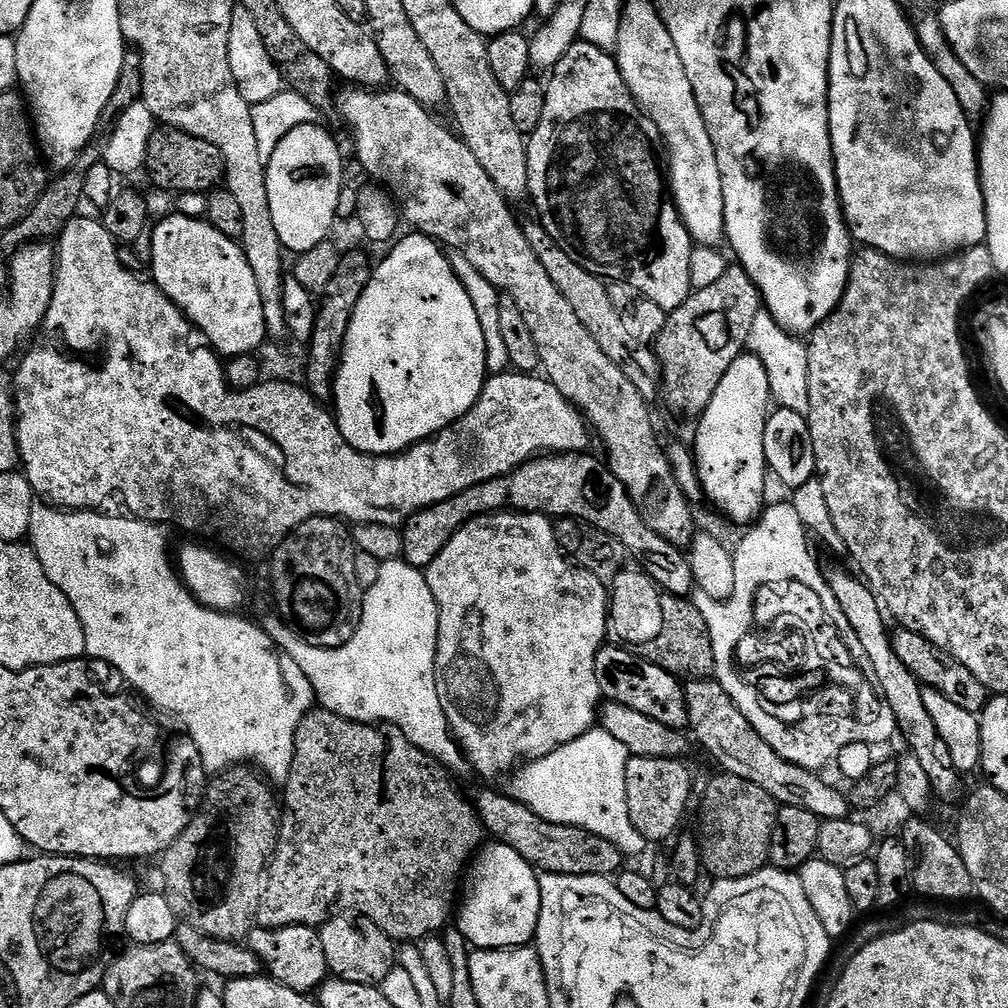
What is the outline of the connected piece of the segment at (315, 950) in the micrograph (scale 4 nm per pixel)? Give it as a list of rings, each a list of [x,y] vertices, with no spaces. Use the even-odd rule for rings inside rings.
[[[305,924],[281,928],[256,926],[248,933],[246,943],[249,950],[260,960],[263,971],[267,975],[295,992],[315,993],[330,976],[322,938],[316,928]]]

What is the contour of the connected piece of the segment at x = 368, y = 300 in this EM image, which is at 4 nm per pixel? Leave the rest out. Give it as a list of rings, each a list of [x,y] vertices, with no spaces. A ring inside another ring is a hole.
[[[423,234],[393,243],[387,255],[375,265],[369,284],[353,310],[336,371],[334,415],[346,442],[368,456],[405,452],[466,415],[480,397],[488,375],[482,325],[445,249]]]

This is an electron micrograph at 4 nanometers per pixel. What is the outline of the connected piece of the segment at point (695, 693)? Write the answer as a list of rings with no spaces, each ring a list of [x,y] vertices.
[[[709,678],[706,680],[694,680],[687,681],[684,687],[684,693],[686,694],[686,702],[688,706],[688,728],[690,729],[691,735],[694,737],[696,735],[696,740],[701,744],[702,747],[705,748],[706,751],[709,752],[710,755],[716,759],[716,764],[721,773],[737,776],[738,778],[746,778],[746,782],[754,782],[754,786],[762,786],[762,790],[766,790],[766,794],[770,794],[776,799],[777,805],[783,806],[785,808],[801,808],[802,810],[810,810],[810,814],[814,814],[815,816],[820,817],[821,821],[826,820],[847,820],[850,816],[850,800],[847,795],[844,796],[839,792],[838,789],[835,788],[832,784],[827,784],[826,781],[823,780],[821,773],[819,771],[812,771],[810,769],[802,769],[798,765],[794,765],[792,762],[788,762],[784,756],[779,756],[778,753],[774,750],[773,746],[770,746],[769,742],[764,742],[762,738],[758,736],[757,730],[754,730],[754,726],[750,724],[742,716],[741,710],[738,710],[738,706],[734,706],[734,702],[731,701],[730,696],[726,693],[726,690],[723,690],[720,683],[716,681],[715,678]]]

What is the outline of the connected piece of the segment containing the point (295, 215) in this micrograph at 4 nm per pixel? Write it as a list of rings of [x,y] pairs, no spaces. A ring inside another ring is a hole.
[[[319,123],[298,126],[278,142],[278,150],[266,161],[266,194],[270,194],[270,214],[274,218],[274,230],[278,230],[278,238],[289,253],[299,254],[306,250],[314,250],[324,240],[329,239],[331,227],[337,218],[340,189],[345,187],[344,156],[336,145],[336,140],[320,128]]]

